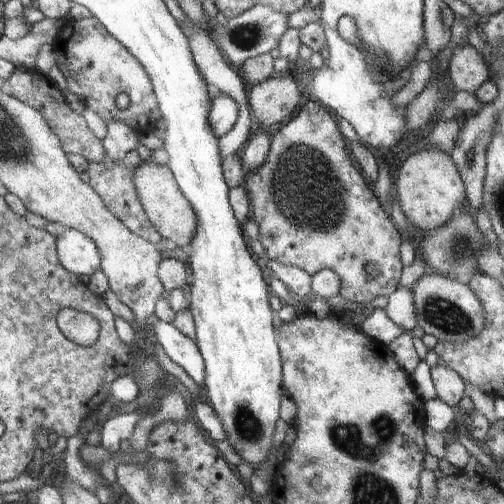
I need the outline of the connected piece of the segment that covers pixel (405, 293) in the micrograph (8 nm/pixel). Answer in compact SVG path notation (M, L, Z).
M400 285L388 299L384 311L388 318L392 320L392 323L404 328L404 330L416 329L418 316L416 316L416 310L414 310L412 288Z

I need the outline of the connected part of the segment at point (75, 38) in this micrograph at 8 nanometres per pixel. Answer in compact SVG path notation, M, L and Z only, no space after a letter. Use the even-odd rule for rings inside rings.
M96 18L68 19L61 27L53 46L58 54L56 63L68 81L70 92L78 96L102 120L126 122L136 133L147 133L155 128L160 120L160 110L148 73L144 72L140 62ZM118 94L126 94L130 99L130 104L123 113L116 106Z

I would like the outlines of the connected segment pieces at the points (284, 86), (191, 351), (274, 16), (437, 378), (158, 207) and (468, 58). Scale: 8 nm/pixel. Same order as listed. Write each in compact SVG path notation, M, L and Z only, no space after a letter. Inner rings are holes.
M287 73L275 76L247 88L253 130L260 128L273 131L288 116L292 116L301 92L293 75Z
M160 319L149 328L154 329L156 340L168 358L181 366L194 383L202 388L206 376L205 365L195 340L179 332L172 323Z
M256 4L254 8L250 8L250 10L239 16L226 17L224 22L213 18L210 22L207 21L205 24L198 24L198 26L206 30L206 34L212 38L212 42L216 44L216 48L220 50L220 54L224 58L228 58L232 66L240 66L246 59L262 54L269 54L269 52L278 48L280 38L289 30L288 16L289 14L274 10L272 6L260 6L260 4Z
M441 363L430 368L430 373L436 388L437 398L452 408L458 406L465 396L464 388L466 385L464 380L454 370L443 366Z
M142 161L142 164L136 168L135 186L136 194L147 212L147 218L158 230L160 237L166 238L171 246L188 251L190 242L194 240L196 234L196 214L188 204L188 200L182 196L168 165L146 164L146 161Z
M469 43L454 48L447 74L452 85L471 94L476 94L478 88L490 78L483 56Z

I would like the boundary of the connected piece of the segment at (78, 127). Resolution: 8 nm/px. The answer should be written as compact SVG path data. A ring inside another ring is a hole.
M18 62L14 64L14 72L8 76L8 84L12 88L12 97L23 101L24 104L31 105L36 108L40 114L47 120L48 128L59 138L63 144L64 152L70 154L80 154L90 162L102 162L104 160L105 151L101 140L96 138L87 126L86 120L82 114L78 114L73 110L62 91L58 89L55 82L48 75L43 74L36 68L24 68Z

